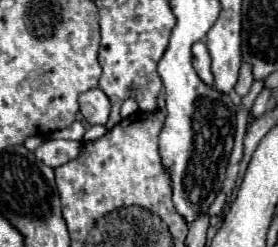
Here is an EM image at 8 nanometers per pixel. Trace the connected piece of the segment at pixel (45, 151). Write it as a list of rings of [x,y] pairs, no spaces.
[[[45,140],[37,150],[35,156],[43,160],[47,166],[57,168],[61,164],[67,164],[69,160],[77,158],[81,150],[81,142],[73,140]]]

